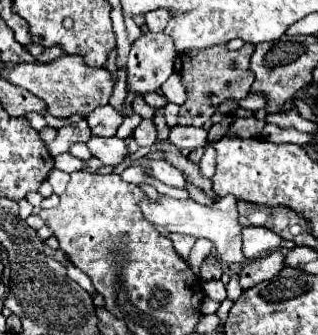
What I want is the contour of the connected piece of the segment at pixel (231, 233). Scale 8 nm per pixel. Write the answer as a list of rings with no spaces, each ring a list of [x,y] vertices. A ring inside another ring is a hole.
[[[159,195],[159,201],[153,203],[151,199],[141,201],[141,211],[147,221],[151,221],[157,227],[163,227],[167,233],[183,233],[191,235],[195,239],[205,237],[213,241],[215,251],[219,253],[219,259],[227,265],[241,263],[245,259],[243,245],[241,245],[241,225],[239,225],[239,213],[237,213],[237,199],[227,195],[219,201],[215,201],[211,207],[199,205],[191,199],[171,199],[165,195]]]

